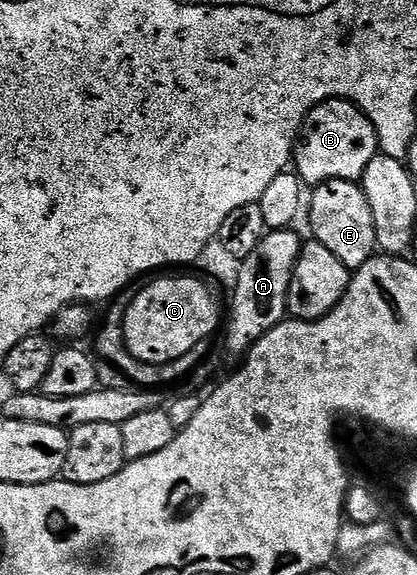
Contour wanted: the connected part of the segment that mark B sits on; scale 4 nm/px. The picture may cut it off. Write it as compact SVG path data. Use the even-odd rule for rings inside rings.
M329 98L313 107L305 117L291 162L297 177L306 187L312 188L331 180L357 182L378 152L377 133L364 112L354 102Z

